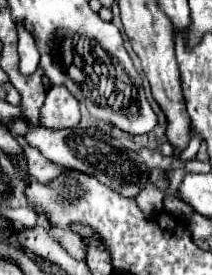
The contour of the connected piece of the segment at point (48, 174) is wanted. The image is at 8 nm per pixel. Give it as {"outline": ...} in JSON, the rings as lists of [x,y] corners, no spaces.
{"outline":[[[18,138],[20,146],[26,150],[28,156],[28,172],[32,178],[36,178],[40,184],[50,184],[54,178],[62,176],[64,170],[60,166],[54,166],[50,160],[42,158],[42,154],[38,154],[38,150],[26,146],[26,142],[22,142],[22,138]]]}

